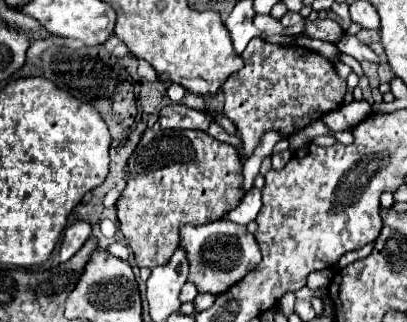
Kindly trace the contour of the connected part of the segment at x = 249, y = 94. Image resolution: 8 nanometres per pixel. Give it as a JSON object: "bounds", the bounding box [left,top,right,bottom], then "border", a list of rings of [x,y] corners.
{"bounds":[223,38,347,158],"border":[[[253,38],[241,58],[245,66],[223,84],[223,112],[237,126],[245,158],[255,150],[263,132],[279,130],[289,136],[295,130],[303,130],[307,124],[339,108],[347,94],[347,82],[335,74],[333,64],[307,48],[267,44]]]}

